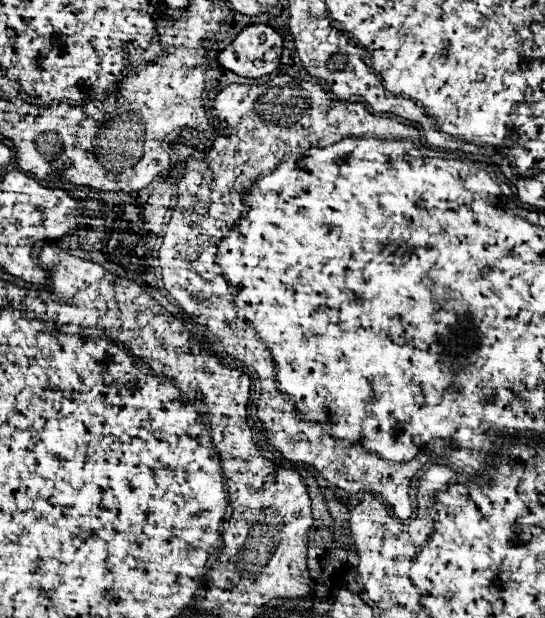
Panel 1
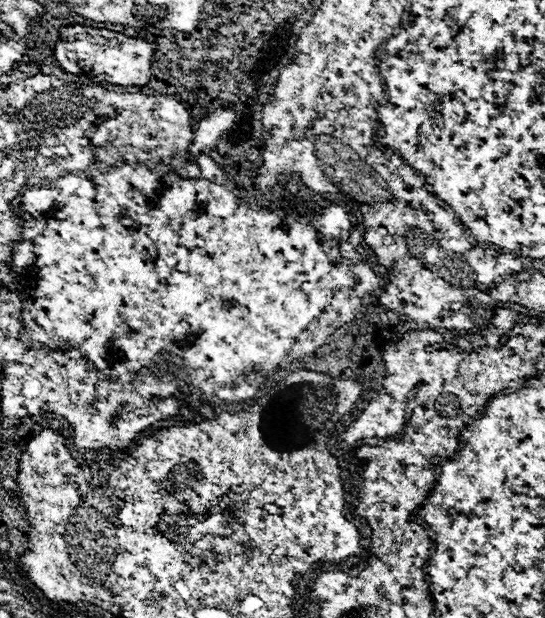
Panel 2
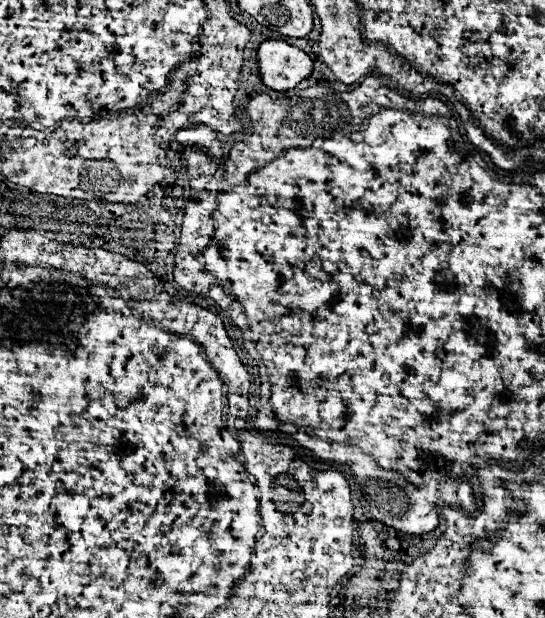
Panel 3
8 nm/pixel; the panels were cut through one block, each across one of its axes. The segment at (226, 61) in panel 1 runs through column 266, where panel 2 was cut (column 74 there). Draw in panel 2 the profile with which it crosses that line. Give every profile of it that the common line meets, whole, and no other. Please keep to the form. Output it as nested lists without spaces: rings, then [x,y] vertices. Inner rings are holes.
[[[66,26],[60,28],[60,40],[54,48],[58,64],[70,74],[84,74],[96,82],[110,82],[120,86],[146,86],[152,78],[152,62],[156,54],[156,44],[128,38],[124,34],[104,30],[104,28],[90,28],[90,26]]]

